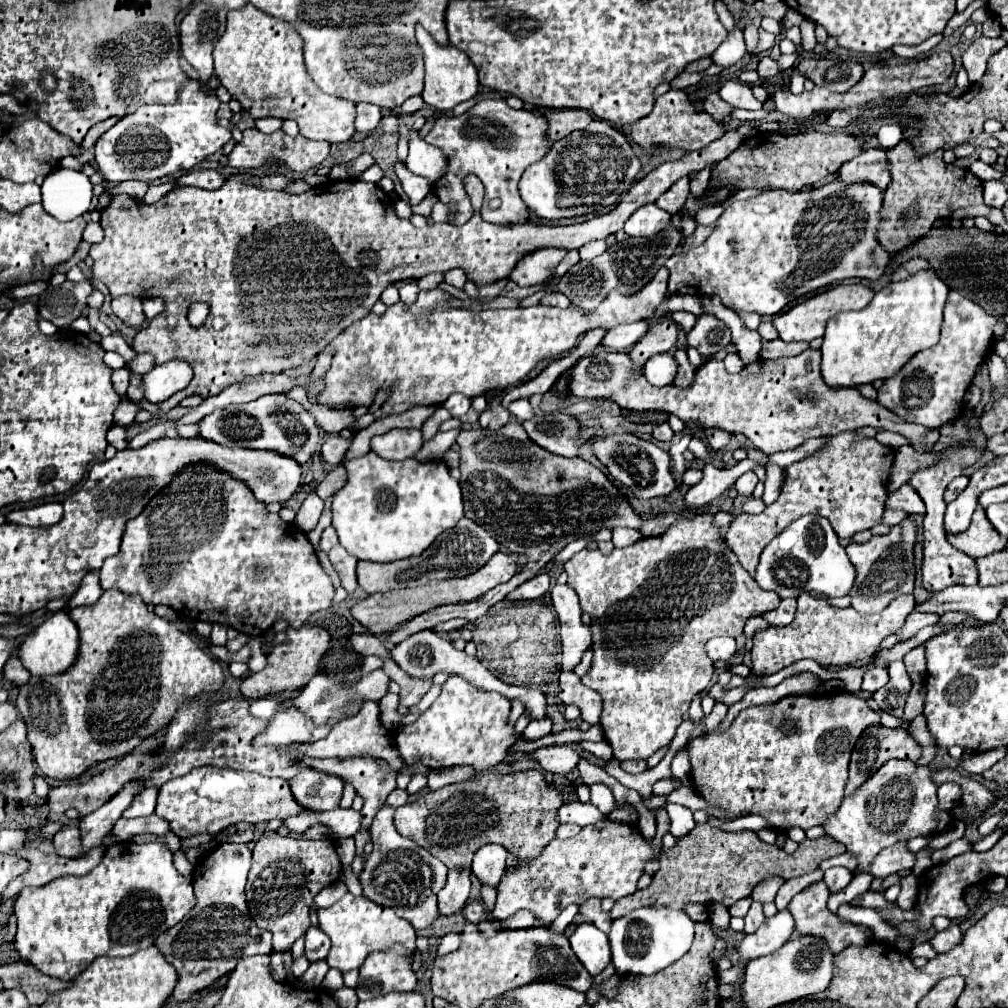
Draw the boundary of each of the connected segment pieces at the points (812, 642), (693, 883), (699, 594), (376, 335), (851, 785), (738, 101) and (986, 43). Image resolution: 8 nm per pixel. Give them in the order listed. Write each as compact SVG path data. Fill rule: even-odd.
M802 594L798 598L798 610L794 620L784 628L770 628L754 636L752 646L752 672L754 674L776 674L778 670L802 660L812 658L820 666L850 666L856 662L866 662L880 646L880 642L896 634L906 616L914 610L916 602L912 594L896 598L880 614L858 614L856 610L840 610L830 606L826 600Z
M696 824L696 828L680 838L676 846L660 854L660 870L654 874L652 884L646 890L616 900L614 908L610 910L610 918L618 920L642 906L684 908L686 904L712 906L714 902L720 902L730 908L740 898L748 898L754 886L768 876L782 876L788 880L810 874L820 866L822 860L834 858L844 850L844 844L836 842L830 836L822 836L816 840L806 838L793 854L787 854L778 846L762 842L752 830L724 832L710 824Z
M702 512L692 520L680 520L674 522L666 534L662 536L654 536L654 538L640 538L638 542L626 546L626 548L614 548L612 554L602 554L600 550L592 550L592 548L584 548L578 554L574 554L566 564L564 570L568 574L568 586L572 590L576 590L578 598L580 598L580 606L584 612L588 612L592 616L592 650L594 650L594 660L592 660L592 668L588 670L588 674L582 678L584 686L596 690L602 696L604 702L604 710L600 716L600 726L604 732L606 742L612 746L614 750L614 758L616 760L648 760L654 752L658 752L660 748L668 746L672 742L672 738L676 736L676 728L682 724L682 714L688 710L692 696L696 692L702 692L706 688L710 688L712 676L714 676L714 666L712 660L708 658L704 646L712 636L742 636L744 626L748 622L748 618L752 616L760 616L766 614L770 610L776 610L780 604L778 594L772 592L764 592L760 590L760 586L756 584L756 580L740 566L736 554L726 546L724 538L720 536L720 528L714 526L712 522L712 512Z
M660 268L652 282L640 290L640 294L634 296L622 296L612 294L608 296L594 312L584 316L582 312L574 308L552 308L552 306L532 306L532 308L514 308L514 310L462 310L462 308L442 308L442 304L450 298L450 294L436 290L436 292L420 292L416 302L410 310L404 310L402 302L390 306L384 316L368 314L368 318L362 318L360 322L352 324L348 330L344 330L332 346L336 348L336 354L332 358L332 366L324 378L326 388L318 394L320 404L330 406L370 406L374 402L374 396L382 388L392 388L392 396L384 402L382 412L384 414L400 414L406 412L412 406L434 406L442 404L450 394L460 392L468 398L486 394L488 390L504 390L524 380L524 376L544 358L548 356L560 356L568 350L572 350L580 338L582 332L592 330L596 326L602 326L604 330L610 330L620 324L630 324L638 320L646 320L652 316L656 306L666 298L666 282L668 282L668 270ZM438 306L436 312L428 312L428 308Z
M870 726L868 730L864 730L864 734L858 738L858 742L856 742L854 750L852 750L850 776L848 776L848 784L846 784L846 796L852 796L866 782L866 778L870 778L888 760L898 758L898 760L912 760L912 762L916 762L920 758L920 754L922 754L922 748L912 740L912 736L906 730L884 728L884 726Z
M738 80L726 82L720 90L720 98L734 108L744 108L744 110L760 110L762 108L762 104L754 98L750 86L746 86Z
M980 36L976 40L972 40L972 44L968 46L968 50L962 56L964 68L968 70L968 78L970 82L980 80L980 76L986 72L986 62L990 58L990 54L994 54L996 50L1000 50L1004 46L1004 38L986 38Z

